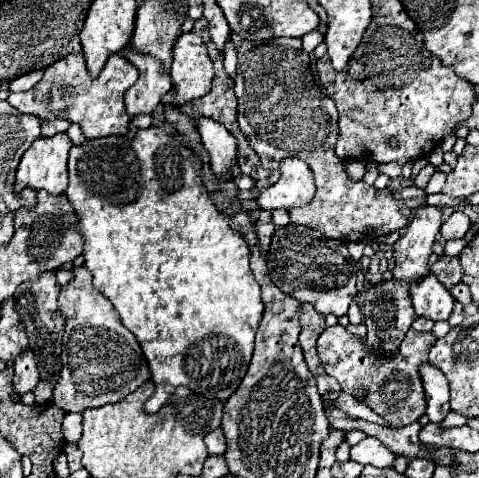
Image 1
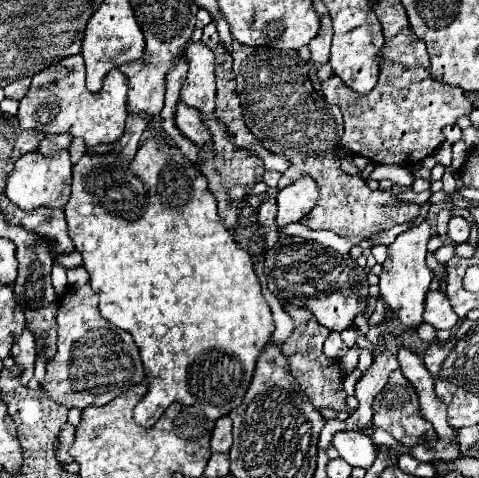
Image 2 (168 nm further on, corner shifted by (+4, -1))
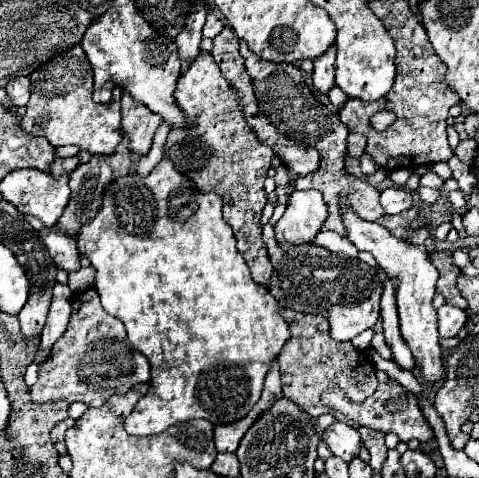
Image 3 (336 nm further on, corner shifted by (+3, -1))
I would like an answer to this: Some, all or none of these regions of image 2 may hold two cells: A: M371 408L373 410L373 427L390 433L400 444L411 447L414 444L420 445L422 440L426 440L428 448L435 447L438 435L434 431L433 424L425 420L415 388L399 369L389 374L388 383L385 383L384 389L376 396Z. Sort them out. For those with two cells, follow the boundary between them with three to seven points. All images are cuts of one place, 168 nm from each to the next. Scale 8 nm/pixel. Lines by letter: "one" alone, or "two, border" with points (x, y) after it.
A: one

